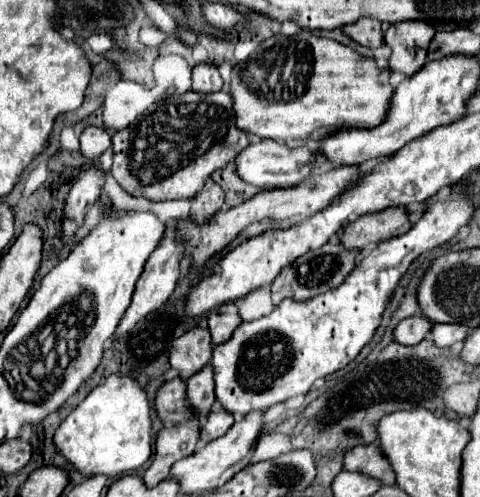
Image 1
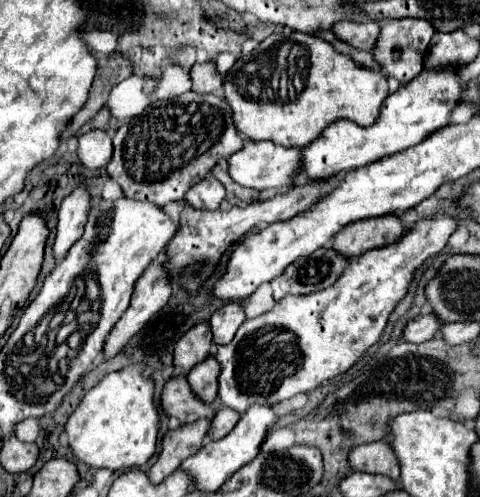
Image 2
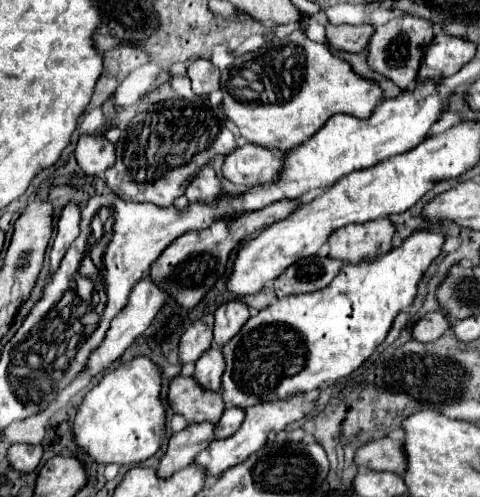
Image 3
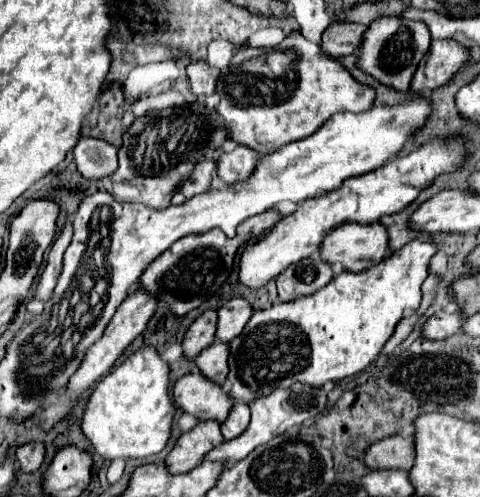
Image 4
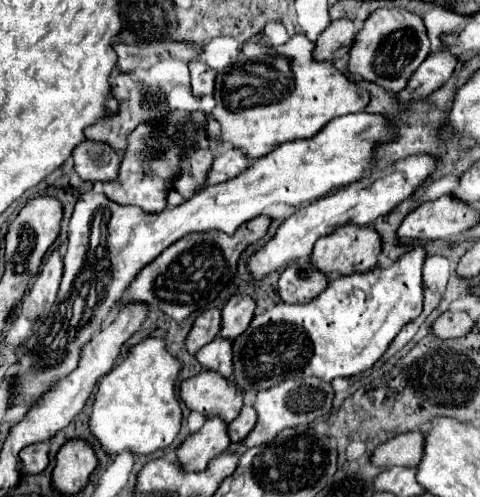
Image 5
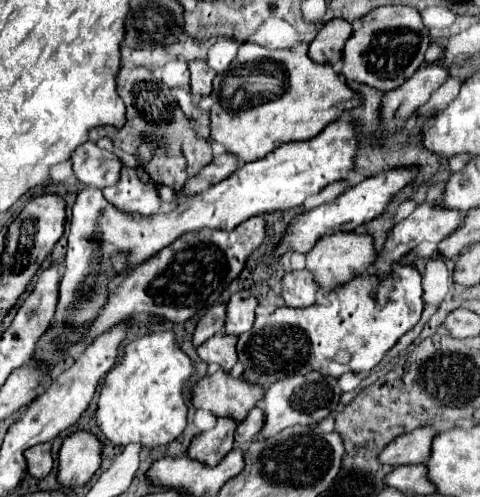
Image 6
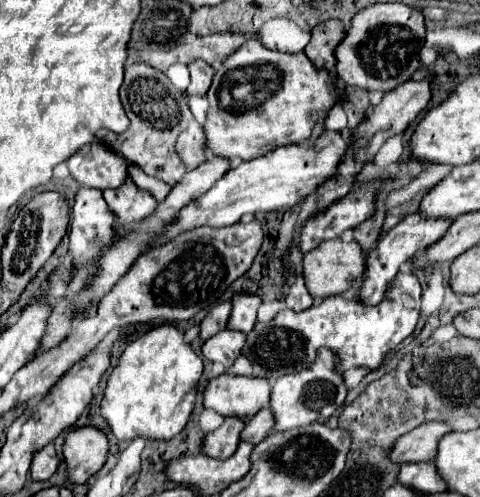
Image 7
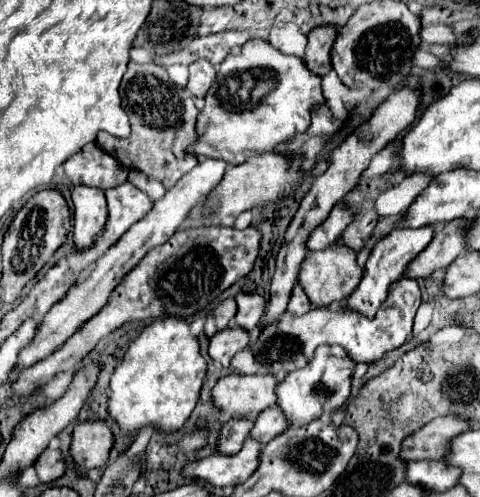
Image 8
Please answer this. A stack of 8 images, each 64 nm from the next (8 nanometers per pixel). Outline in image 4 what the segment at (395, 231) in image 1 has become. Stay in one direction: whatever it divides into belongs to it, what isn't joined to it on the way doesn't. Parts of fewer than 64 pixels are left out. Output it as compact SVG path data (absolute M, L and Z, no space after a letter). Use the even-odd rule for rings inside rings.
M344 224L324 238L320 258L328 264L340 264L342 270L362 272L376 266L388 254L386 228L376 224Z

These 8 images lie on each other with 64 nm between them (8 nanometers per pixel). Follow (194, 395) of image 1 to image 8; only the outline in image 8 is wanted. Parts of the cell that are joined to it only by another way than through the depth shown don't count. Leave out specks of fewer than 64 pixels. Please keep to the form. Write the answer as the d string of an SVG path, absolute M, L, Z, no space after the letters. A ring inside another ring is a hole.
M240 326L234 328L224 328L220 332L216 332L210 338L210 346L208 346L208 354L212 360L220 362L224 368L230 366L230 360L234 358L234 354L238 350L242 350L248 344L248 332Z

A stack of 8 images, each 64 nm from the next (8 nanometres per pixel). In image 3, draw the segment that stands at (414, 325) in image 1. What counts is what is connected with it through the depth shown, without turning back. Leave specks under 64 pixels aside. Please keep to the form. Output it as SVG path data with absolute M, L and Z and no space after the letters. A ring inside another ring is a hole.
M428 312L414 326L414 340L432 342L450 330L450 318L444 312Z

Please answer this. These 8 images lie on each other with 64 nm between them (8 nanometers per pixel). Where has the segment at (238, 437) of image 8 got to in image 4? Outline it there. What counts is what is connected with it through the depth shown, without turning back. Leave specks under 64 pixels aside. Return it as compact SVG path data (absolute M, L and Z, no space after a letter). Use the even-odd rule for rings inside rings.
M206 420L200 422L194 430L180 436L176 446L166 458L166 466L174 474L190 472L190 468L196 468L202 464L204 456L216 448L216 444L222 444L224 436L220 432L220 422Z

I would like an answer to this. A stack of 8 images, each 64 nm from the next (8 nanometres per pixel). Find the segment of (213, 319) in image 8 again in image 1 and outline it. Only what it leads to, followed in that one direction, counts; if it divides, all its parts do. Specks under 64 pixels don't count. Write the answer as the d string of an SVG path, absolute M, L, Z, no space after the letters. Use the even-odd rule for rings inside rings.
M204 324L194 326L184 336L176 338L172 344L170 366L176 368L184 380L188 380L194 372L198 372L210 360L212 360L210 332Z

